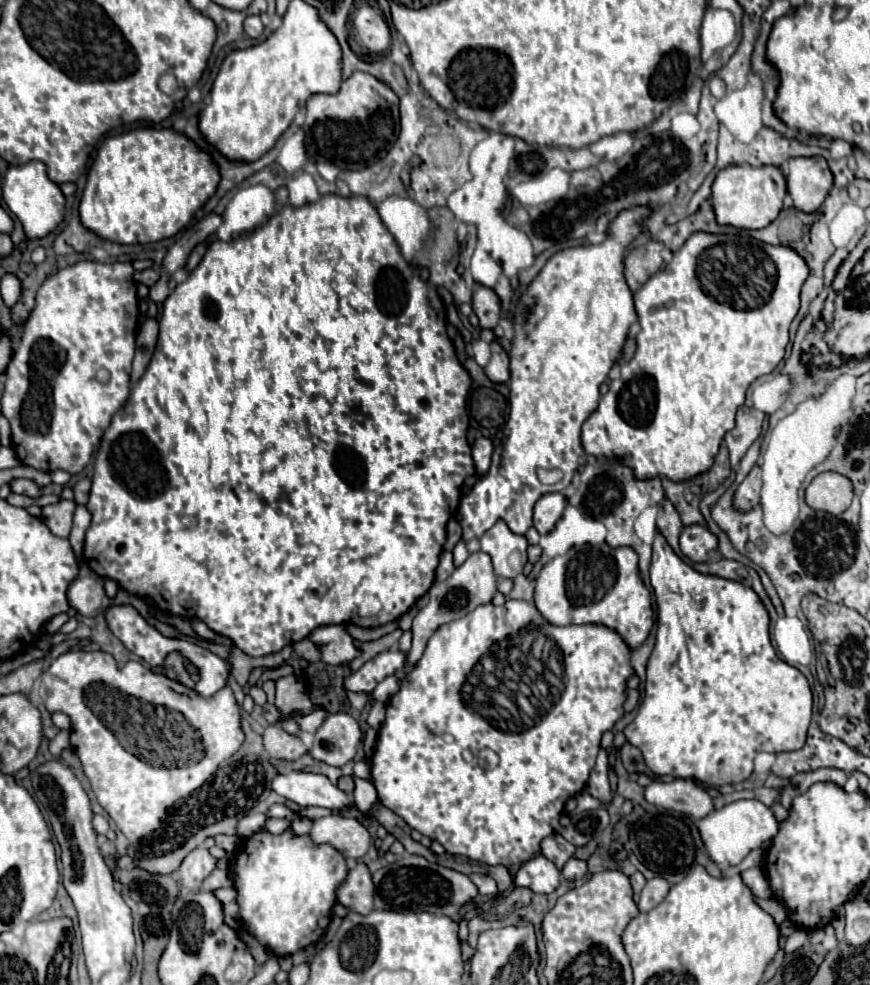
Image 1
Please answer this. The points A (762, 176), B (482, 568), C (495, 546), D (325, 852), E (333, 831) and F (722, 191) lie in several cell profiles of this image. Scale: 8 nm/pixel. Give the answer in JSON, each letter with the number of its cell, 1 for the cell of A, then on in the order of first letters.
{"A":1,"B":2,"C":3,"D":4,"E":5,"F":1}

